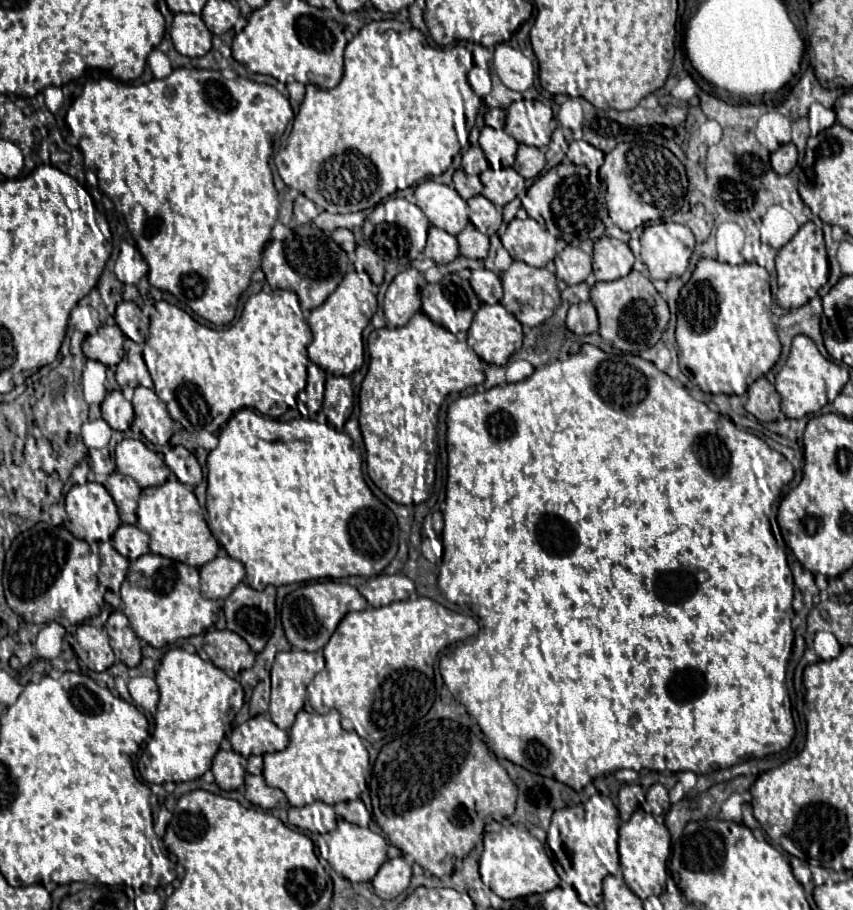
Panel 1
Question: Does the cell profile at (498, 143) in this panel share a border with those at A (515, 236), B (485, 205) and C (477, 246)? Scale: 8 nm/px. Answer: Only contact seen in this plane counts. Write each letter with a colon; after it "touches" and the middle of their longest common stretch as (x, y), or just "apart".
A: apart
B: apart
C: apart

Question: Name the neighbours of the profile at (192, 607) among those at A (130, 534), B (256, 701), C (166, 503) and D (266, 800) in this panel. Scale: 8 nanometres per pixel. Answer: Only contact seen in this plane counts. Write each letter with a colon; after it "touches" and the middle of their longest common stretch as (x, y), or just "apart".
A: touches (138, 557)
B: apart
C: touches (174, 559)
D: apart

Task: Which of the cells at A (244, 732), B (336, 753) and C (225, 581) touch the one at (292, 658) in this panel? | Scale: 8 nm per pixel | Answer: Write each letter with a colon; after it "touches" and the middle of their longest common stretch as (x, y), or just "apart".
A: touches (275, 723)
B: touches (295, 717)
C: apart

